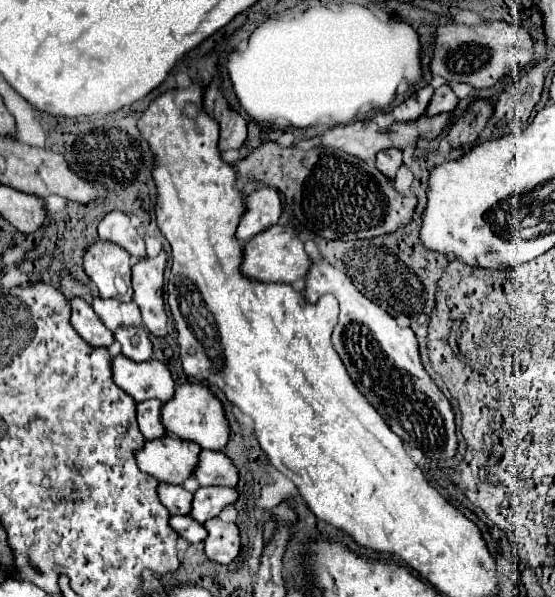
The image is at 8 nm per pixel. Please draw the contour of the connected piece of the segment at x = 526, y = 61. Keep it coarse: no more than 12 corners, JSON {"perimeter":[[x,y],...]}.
{"perimeter":[[504,21],[442,25],[432,75],[488,89],[534,65]]}

